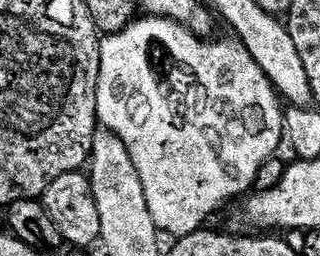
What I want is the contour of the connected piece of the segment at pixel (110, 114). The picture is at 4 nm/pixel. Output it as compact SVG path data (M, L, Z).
M153 17L135 18L134 22L123 31L107 34L100 42L100 77L96 89L99 124L118 137L124 143L124 149L128 149L132 157L132 165L136 165L136 173L140 173L140 185L144 185L144 201L148 201L148 213L152 213L152 221L156 221L159 232L166 234L167 231L168 234L174 235L175 240L203 230L205 223L202 222L213 211L220 210L225 203L232 202L237 195L245 196L253 188L256 173L260 173L260 165L264 165L264 161L275 158L279 154L278 146L283 146L284 143L286 126L284 103L274 86L264 77L260 65L256 65L248 49L244 49L237 42L210 42L214 41L207 41L205 38L193 35L188 28L173 23L170 19Z

